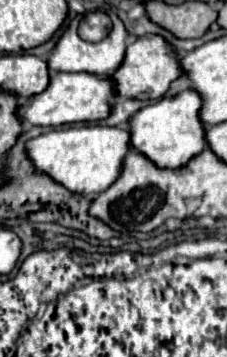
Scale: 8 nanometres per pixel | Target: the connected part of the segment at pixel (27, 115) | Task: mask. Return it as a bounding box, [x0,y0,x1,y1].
[18,73,114,127]

